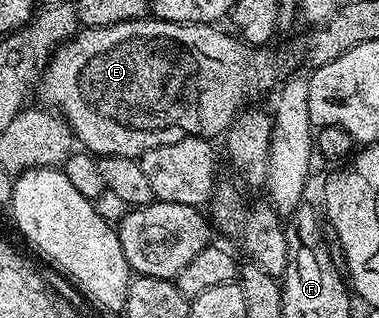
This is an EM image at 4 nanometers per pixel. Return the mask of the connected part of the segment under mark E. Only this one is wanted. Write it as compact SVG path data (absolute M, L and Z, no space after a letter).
M158 18L126 20L104 28L80 27L51 55L47 69L37 81L37 92L43 95L44 105L67 119L76 141L99 158L138 158L157 146L181 142L186 136L222 137L248 103L246 100L254 92L274 89L281 75L279 56L270 52L270 47L250 48L234 35L226 36L221 29L214 24L170 24Z

